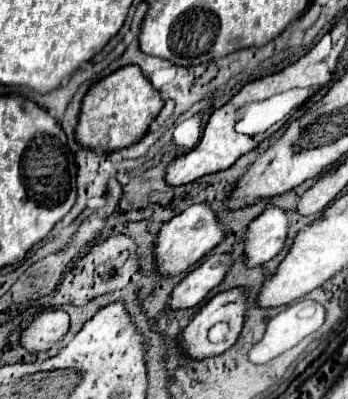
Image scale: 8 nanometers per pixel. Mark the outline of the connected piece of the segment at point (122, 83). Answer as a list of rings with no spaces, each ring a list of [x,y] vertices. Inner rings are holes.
[[[136,64],[118,68],[116,72],[94,82],[82,98],[76,142],[84,148],[100,148],[102,152],[116,152],[138,142],[150,128],[152,120],[160,114],[164,100],[160,92],[148,82]]]

